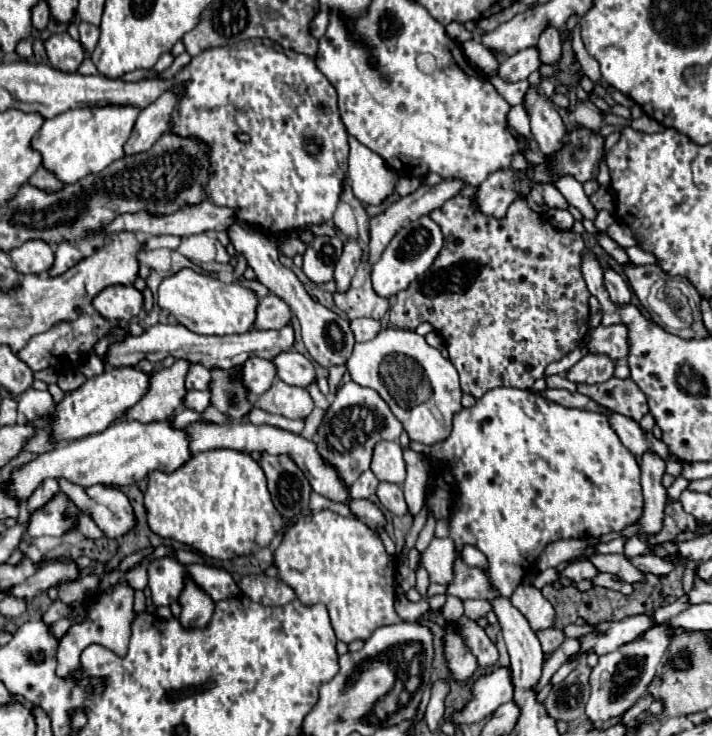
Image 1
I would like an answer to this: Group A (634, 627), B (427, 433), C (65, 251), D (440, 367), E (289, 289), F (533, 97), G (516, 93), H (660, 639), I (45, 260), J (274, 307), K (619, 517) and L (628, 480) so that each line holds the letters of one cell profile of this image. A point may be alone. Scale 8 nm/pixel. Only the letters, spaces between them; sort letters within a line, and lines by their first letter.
A
B D
C
E
F
G
H
I
J
K L

